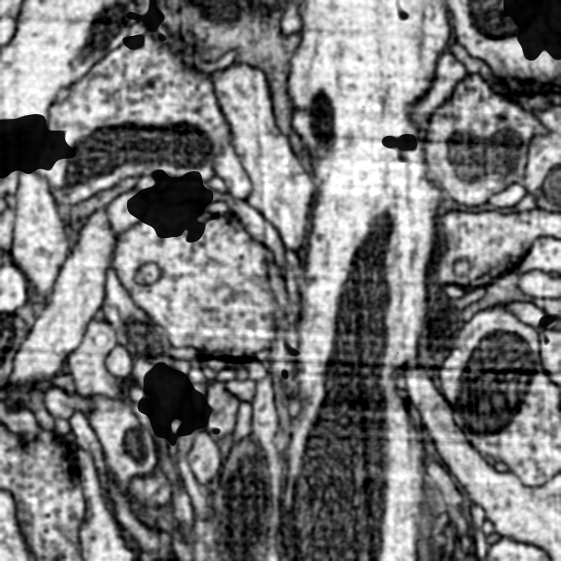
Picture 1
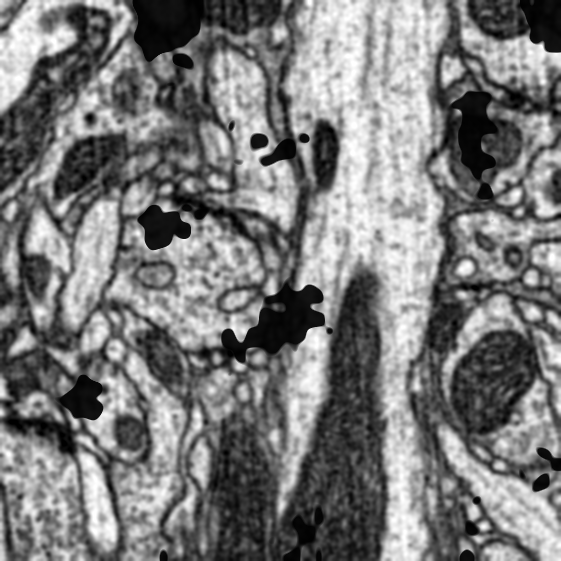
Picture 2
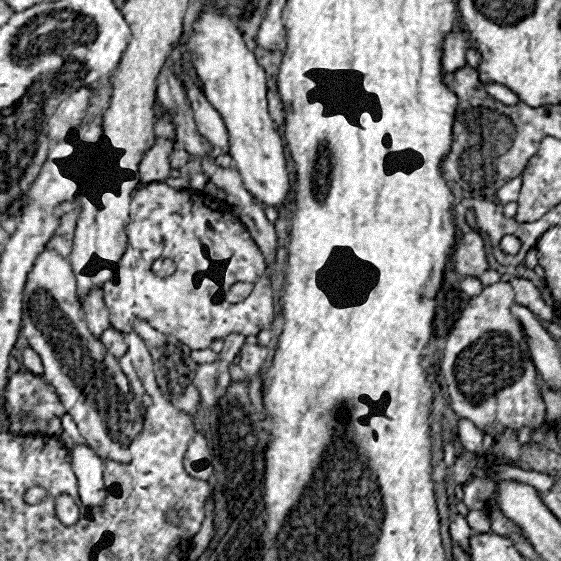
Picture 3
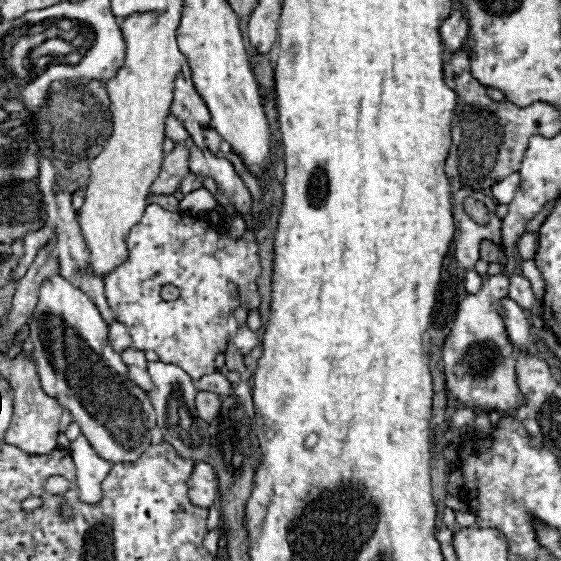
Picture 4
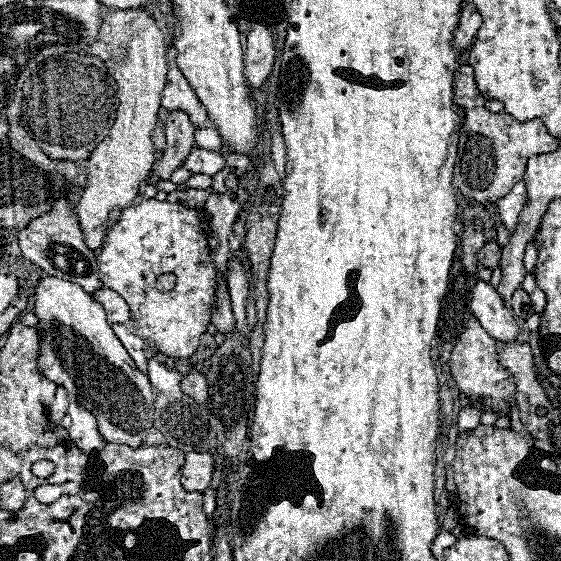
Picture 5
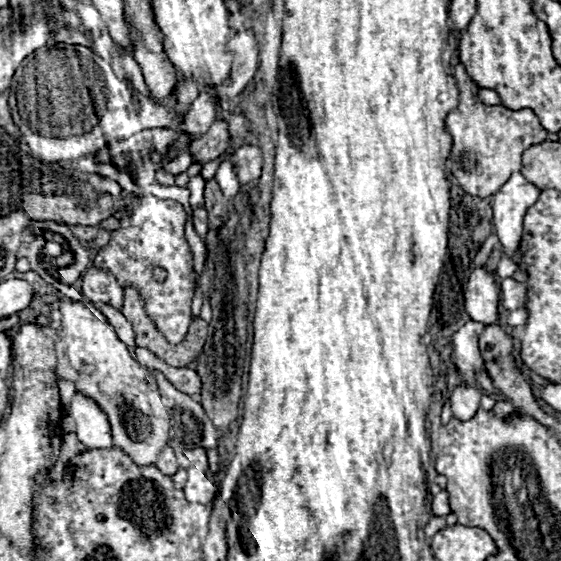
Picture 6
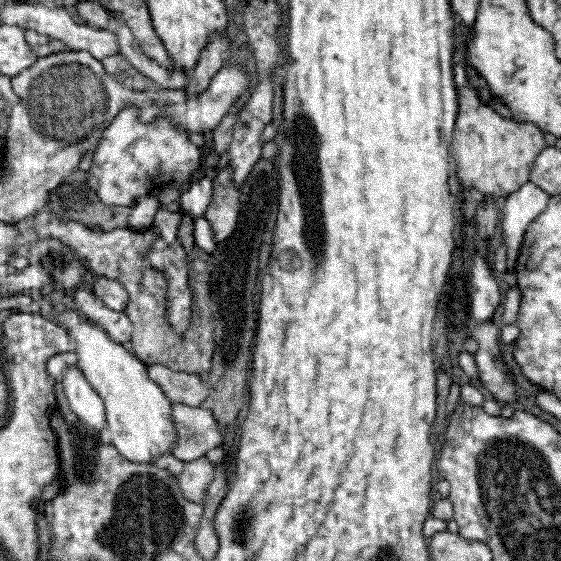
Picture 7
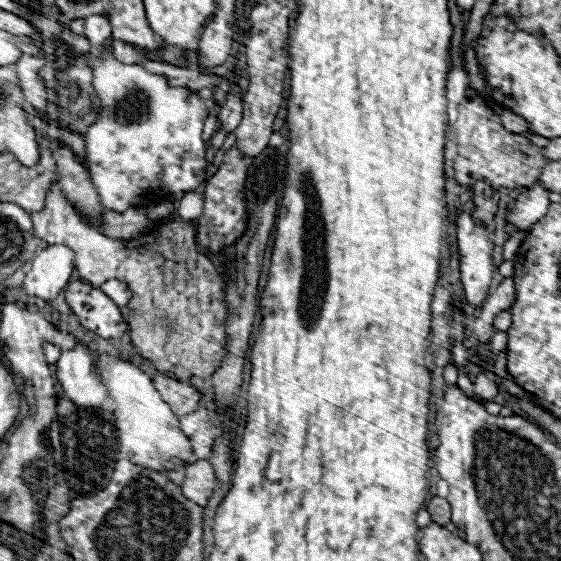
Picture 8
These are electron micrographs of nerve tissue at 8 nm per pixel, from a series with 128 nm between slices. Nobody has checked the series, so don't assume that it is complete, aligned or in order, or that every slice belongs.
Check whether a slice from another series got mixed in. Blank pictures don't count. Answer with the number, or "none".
none

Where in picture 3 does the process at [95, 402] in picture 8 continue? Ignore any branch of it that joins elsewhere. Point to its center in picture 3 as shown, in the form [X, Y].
[89, 468]

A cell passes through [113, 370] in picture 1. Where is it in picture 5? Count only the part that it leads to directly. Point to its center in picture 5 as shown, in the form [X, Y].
[118, 312]

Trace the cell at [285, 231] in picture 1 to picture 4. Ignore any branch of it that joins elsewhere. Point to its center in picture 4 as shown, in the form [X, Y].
[210, 36]

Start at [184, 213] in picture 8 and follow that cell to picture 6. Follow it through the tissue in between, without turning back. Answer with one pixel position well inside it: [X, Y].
[197, 186]

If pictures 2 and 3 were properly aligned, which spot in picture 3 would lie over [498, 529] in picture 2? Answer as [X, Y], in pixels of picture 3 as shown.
[498, 519]

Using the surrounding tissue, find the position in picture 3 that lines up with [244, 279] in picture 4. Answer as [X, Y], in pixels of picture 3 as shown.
[248, 284]

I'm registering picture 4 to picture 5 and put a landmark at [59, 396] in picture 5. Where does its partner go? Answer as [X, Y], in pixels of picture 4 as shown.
[63, 411]

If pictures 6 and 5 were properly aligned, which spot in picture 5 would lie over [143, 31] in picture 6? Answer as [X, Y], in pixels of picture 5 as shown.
[149, 39]

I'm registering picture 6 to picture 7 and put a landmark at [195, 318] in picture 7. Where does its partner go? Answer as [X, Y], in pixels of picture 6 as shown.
[189, 310]

